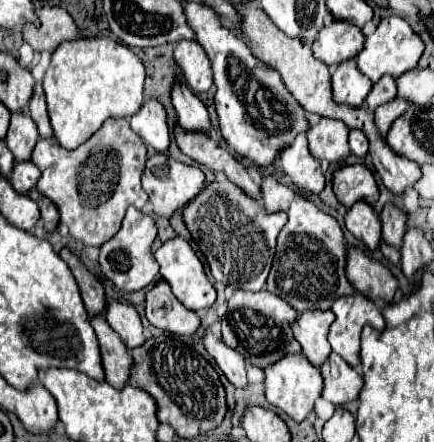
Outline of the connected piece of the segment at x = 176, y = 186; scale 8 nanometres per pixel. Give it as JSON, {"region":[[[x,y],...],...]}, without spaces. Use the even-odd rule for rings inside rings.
{"region":[[[155,153],[153,157],[147,159],[147,165],[145,165],[145,173],[141,177],[143,181],[143,189],[147,191],[149,195],[149,203],[151,203],[151,209],[159,215],[159,217],[165,217],[165,219],[171,219],[171,215],[179,209],[183,209],[191,199],[195,199],[201,189],[205,187],[205,175],[199,167],[191,167],[191,165],[185,165],[181,161],[175,161],[175,159],[169,159],[167,155],[163,153]]]}

